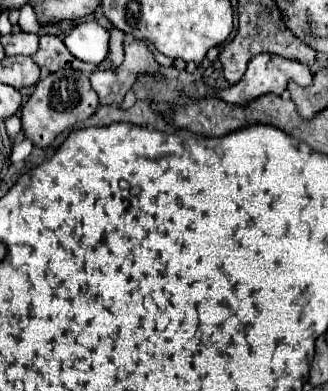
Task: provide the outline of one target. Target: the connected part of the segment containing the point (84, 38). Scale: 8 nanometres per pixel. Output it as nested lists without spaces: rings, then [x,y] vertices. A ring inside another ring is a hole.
[[[97,21],[77,23],[63,41],[77,59],[87,63],[101,63],[109,53],[109,31]]]

